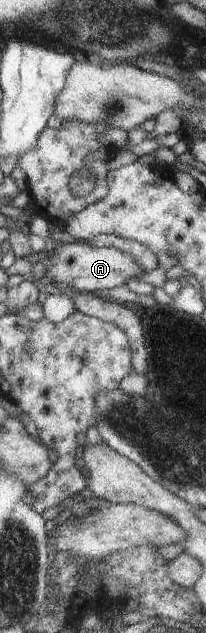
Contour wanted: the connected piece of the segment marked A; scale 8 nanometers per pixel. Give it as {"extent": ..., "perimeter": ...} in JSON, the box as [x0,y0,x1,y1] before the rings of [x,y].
{"extent":[41,240,144,295],"perimeter":[[[69,240],[63,244],[58,244],[57,248],[48,252],[46,258],[41,260],[50,270],[53,281],[70,284],[84,293],[101,295],[103,291],[110,291],[117,287],[126,285],[133,278],[140,278],[144,273],[143,268],[137,263],[135,257],[129,253],[121,251],[114,247],[94,247],[88,243]]]}

